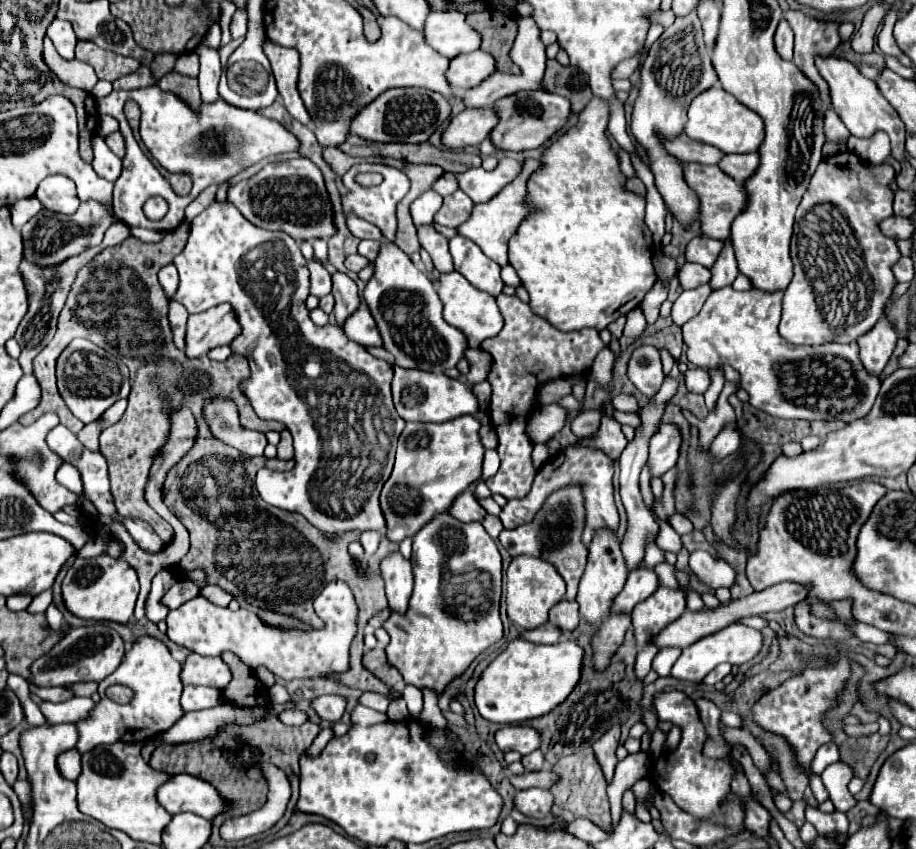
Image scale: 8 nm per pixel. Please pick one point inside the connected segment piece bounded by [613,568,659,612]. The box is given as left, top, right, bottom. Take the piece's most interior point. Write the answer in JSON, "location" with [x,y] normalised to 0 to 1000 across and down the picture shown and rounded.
{"location":[701,686]}

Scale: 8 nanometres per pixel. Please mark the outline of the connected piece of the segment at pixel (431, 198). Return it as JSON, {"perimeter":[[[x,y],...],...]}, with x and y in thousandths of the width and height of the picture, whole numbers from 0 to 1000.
{"perimeter":[[[466,224],[464,229],[460,229],[460,231],[449,240],[449,254],[451,254],[453,266],[471,264],[475,250],[477,250],[481,243],[484,243],[484,233],[481,233],[477,226]]]}

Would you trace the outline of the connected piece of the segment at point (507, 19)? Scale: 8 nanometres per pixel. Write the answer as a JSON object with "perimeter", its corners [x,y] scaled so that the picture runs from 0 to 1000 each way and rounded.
{"perimeter":[[[529,9],[525,14],[514,14],[510,19],[510,26],[525,38],[527,52],[525,59],[534,61],[543,71],[543,80],[547,85],[567,87],[567,80],[558,73],[556,59],[564,42],[564,24],[560,19],[553,19],[545,12]]]}

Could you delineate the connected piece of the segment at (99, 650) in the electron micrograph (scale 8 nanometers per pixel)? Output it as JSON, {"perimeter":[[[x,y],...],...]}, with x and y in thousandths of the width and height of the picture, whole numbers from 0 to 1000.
{"perimeter":[[[102,735],[102,737],[88,737],[80,740],[56,768],[45,773],[34,784],[34,803],[40,808],[75,808],[82,803],[110,803],[119,794],[128,789],[136,770],[136,759],[132,749],[117,735]]]}

